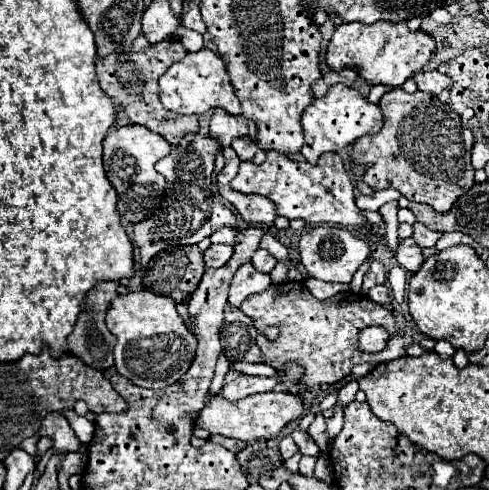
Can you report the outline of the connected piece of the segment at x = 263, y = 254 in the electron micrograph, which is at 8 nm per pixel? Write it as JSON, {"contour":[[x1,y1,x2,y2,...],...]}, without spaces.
{"contour":[[257,249,253,259,251,259,253,267,261,273,271,273,271,269,277,265,277,259,267,251,267,249]]}

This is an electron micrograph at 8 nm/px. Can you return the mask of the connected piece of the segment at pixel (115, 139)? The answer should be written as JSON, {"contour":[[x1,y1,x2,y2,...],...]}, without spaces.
{"contour":[[121,125,109,131,103,141,103,165,107,179,117,191,117,211,129,223,139,223,149,219,163,201,165,177,155,171,155,163,171,153,171,145,159,135,143,125]]}

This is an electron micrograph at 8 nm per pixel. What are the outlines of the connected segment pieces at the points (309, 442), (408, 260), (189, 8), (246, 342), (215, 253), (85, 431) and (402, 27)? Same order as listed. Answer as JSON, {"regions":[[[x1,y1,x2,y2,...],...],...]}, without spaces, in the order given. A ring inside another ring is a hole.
{"regions":[[[295,427,295,429,291,431,291,437,293,437,293,441,297,443,297,447,299,447,299,451,301,451,303,455,313,455,313,457,319,455,319,445,313,441,313,437,311,437,307,431]],[[413,237,403,239,403,241,399,243,399,249,397,249,397,253,395,253,395,259,397,259,397,263,399,263,405,271,409,271,409,273,419,271,421,263,425,261,423,255,421,255,421,247,417,247,417,243,413,241]],[[193,1,185,3,185,7,183,7,183,25,197,31,197,33,201,33,201,35,205,35,205,23,201,19,199,7]],[[225,305,225,321,221,327,223,353,231,363,263,363,263,353,255,345,257,329,241,309]],[[211,245,203,255,207,267,223,267,233,255,233,245]],[[66,408,63,415,68,420,81,444,89,444,95,432,94,422,76,414,73,408]],[[341,23,335,27,335,33,327,45,327,65,333,71,341,69,355,69,365,81,377,85,403,85,415,71,421,71,423,65,429,61,435,49,433,37,425,31,409,31,407,23]]]}

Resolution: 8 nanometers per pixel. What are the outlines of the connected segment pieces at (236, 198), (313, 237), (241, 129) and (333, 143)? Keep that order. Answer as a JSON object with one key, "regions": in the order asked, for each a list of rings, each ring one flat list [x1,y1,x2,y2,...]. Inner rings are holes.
{"regions":[[[223,147,223,157,225,157,225,165,223,165,221,173,217,175,219,195,235,207,235,211,241,215,241,219,245,223,249,223,249,225,273,225,277,211,275,211,275,205,267,197,243,195,243,193,237,193,235,189,231,189,229,181,237,175,237,169,241,163,239,157,235,155,235,149]],[[315,227,309,233,305,233,299,241,301,251,301,263,309,277,315,277,325,283,349,283,353,273,359,269,361,263,367,261,371,249,365,241,357,239,345,229,339,227]],[[215,109,211,115,209,133,221,141,221,145,229,145,235,137,255,137,257,127,245,115,227,115,223,109]],[[333,85,329,93,321,99,313,99,313,103,303,111,303,133,305,133,305,145,301,149,301,155,315,165,319,155,327,151,339,151,351,143,355,143,359,137,367,133,377,133,381,129,383,115,381,109,375,103,369,103,359,91,347,85]]]}

